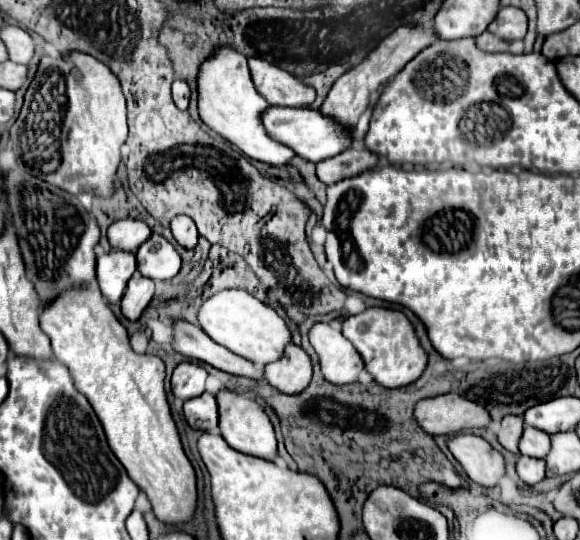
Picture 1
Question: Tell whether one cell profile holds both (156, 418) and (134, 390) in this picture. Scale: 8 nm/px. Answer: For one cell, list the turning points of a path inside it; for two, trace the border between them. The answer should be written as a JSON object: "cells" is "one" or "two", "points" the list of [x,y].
{"cells":"one","points":[[138,408]]}

